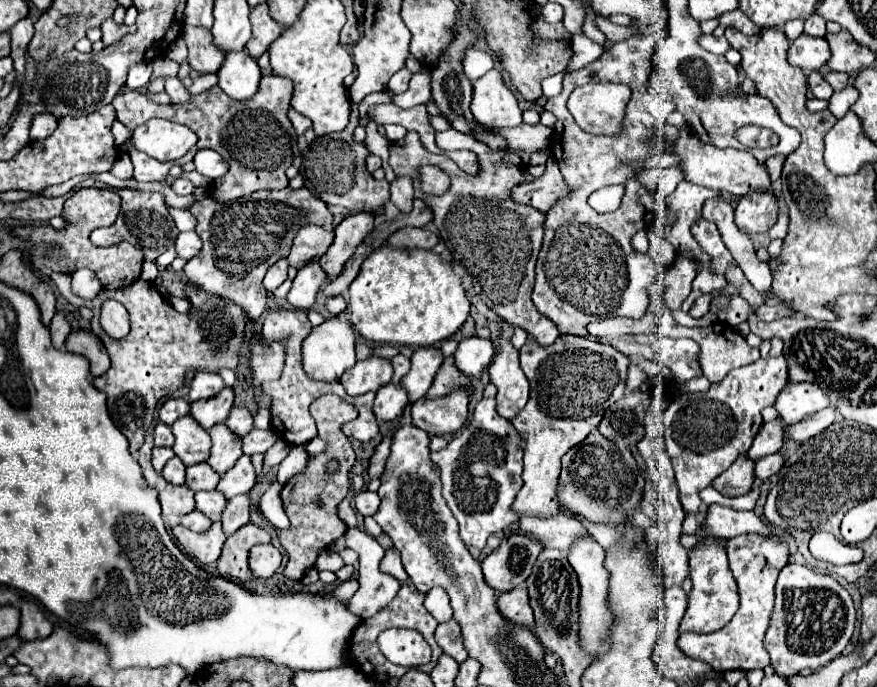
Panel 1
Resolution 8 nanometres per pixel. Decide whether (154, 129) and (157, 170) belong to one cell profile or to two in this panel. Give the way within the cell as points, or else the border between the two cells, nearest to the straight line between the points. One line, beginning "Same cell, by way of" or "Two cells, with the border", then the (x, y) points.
Two cells, with the border (132, 138), (135, 150), (144, 152), (155, 158), (155, 160), (173, 164)

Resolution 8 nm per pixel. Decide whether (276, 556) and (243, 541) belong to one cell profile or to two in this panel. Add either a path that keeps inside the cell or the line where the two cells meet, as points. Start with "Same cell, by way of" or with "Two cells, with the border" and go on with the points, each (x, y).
Two cells, with the border (258, 579), (252, 573), (251, 567), (249, 566), (249, 552), (253, 549), (253, 546), (271, 543)

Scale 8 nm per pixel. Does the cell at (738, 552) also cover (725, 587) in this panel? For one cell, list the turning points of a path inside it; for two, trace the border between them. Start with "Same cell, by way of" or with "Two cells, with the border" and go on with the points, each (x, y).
Two cells, with the border (680, 634), (710, 634), (711, 632), (716, 632), (724, 628), (737, 613), (740, 598), (738, 597), (737, 583), (729, 570), (725, 540)

